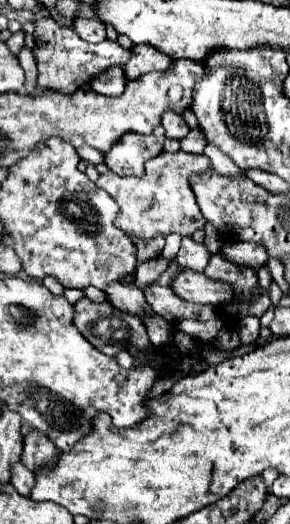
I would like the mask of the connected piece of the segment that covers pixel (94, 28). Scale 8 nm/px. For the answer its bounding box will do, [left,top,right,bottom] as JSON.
[74,17,106,43]

